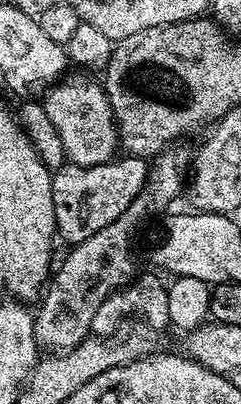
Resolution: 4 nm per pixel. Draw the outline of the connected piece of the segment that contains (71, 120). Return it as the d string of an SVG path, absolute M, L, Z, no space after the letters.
M58 82L49 88L43 96L47 109L47 117L51 117L55 130L63 141L63 149L68 162L84 167L94 167L107 163L119 151L117 124L113 121L113 110L109 98L105 96L105 88L97 83L65 83Z

